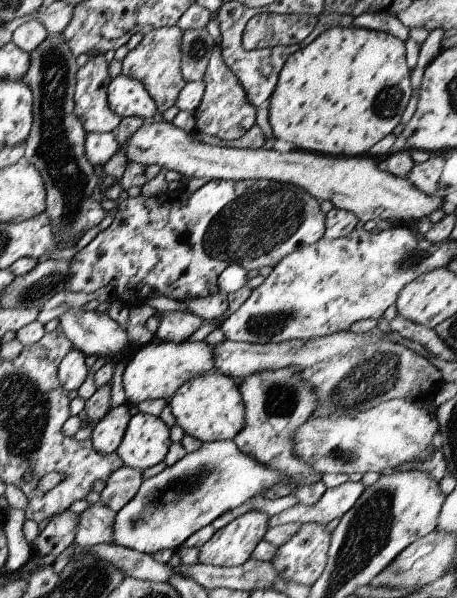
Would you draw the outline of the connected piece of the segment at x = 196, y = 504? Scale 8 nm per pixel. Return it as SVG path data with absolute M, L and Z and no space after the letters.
M233 440L203 442L197 451L187 453L155 477L143 480L137 495L115 515L113 543L152 556L158 551L176 551L188 537L212 524L225 511L243 505L247 499L263 497L279 483L291 485L291 496L305 505L315 505L327 491L323 480L305 485L291 481L281 471L261 465L241 453Z

